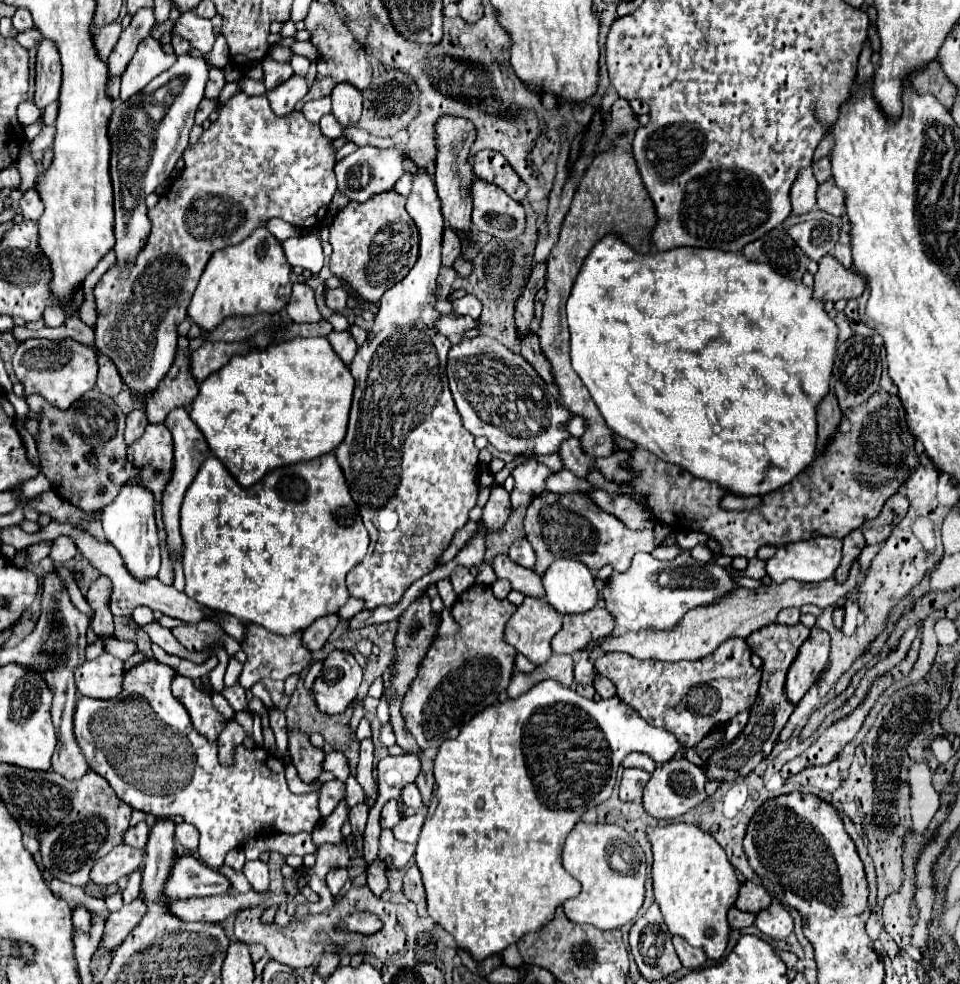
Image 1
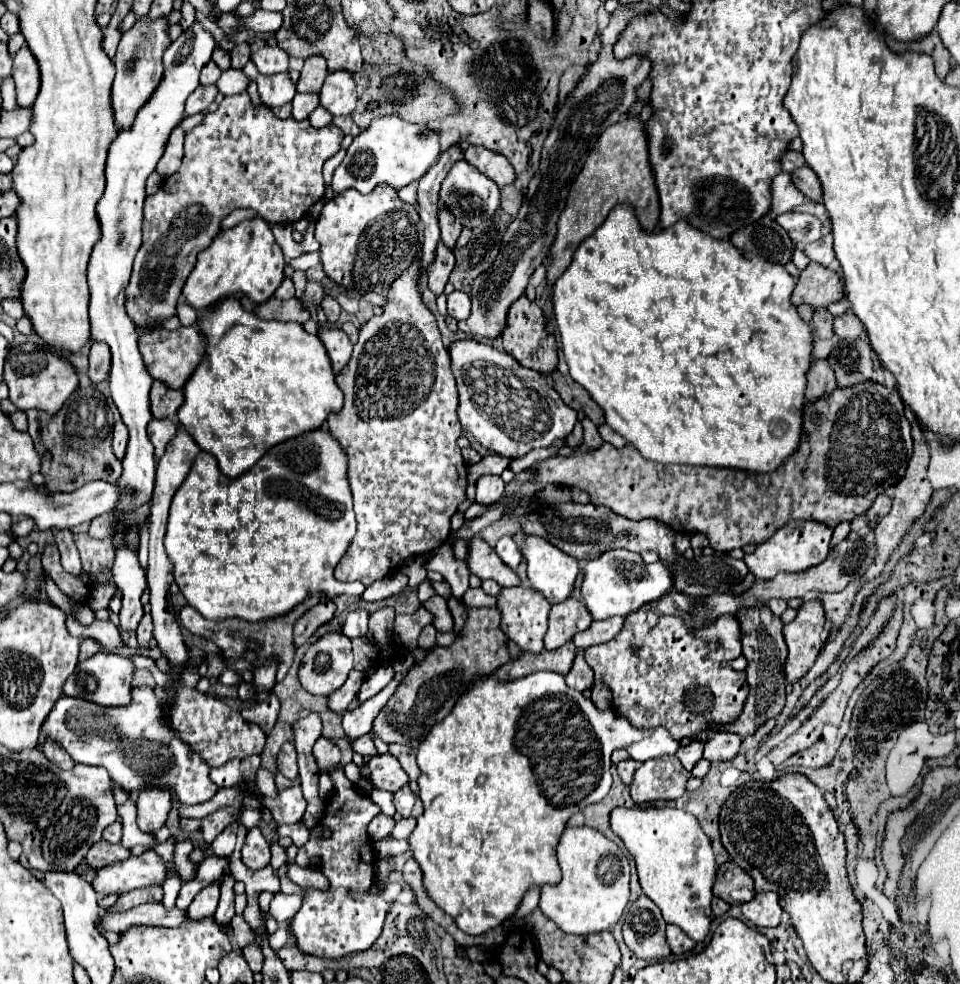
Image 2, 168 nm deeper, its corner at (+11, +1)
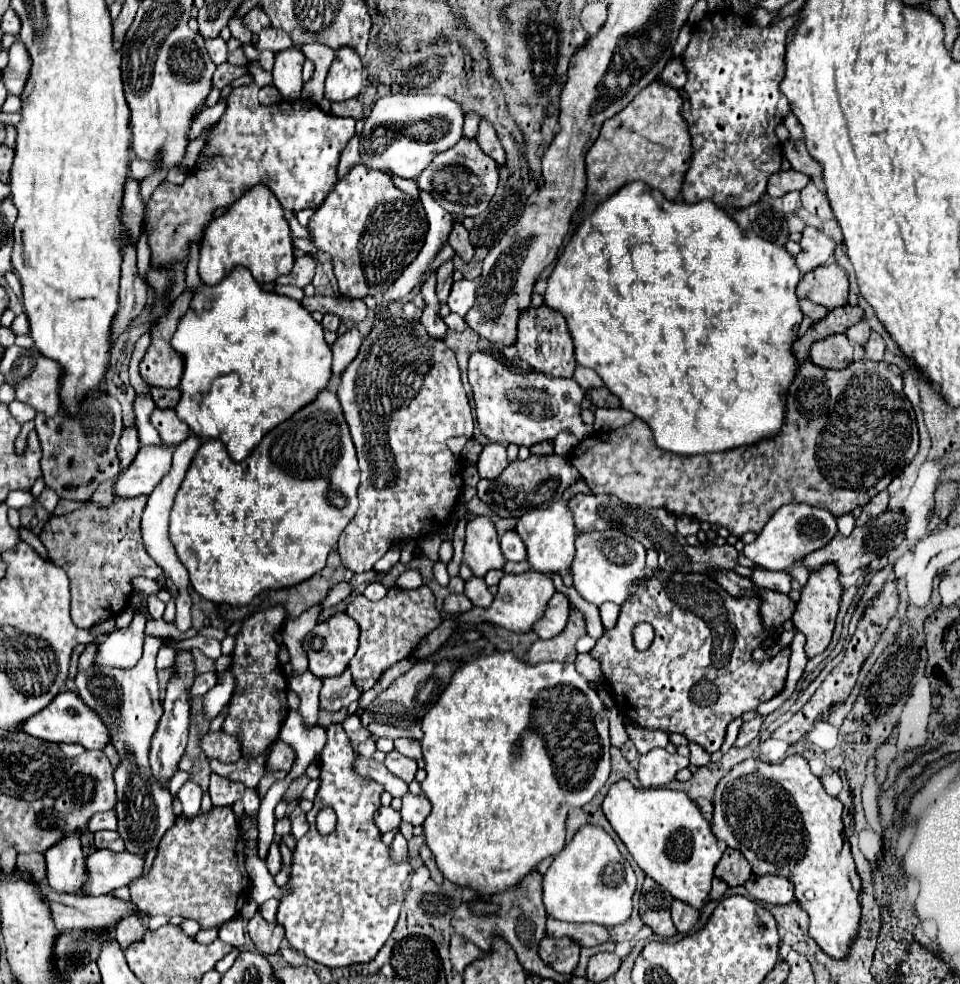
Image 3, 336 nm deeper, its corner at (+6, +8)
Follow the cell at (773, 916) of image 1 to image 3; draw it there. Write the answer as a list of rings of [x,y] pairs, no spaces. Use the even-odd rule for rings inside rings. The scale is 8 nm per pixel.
[[[777,875],[757,877],[755,881],[747,883],[745,889],[749,891],[749,897],[753,901],[761,901],[767,905],[787,905],[787,903],[795,901],[793,883],[783,877],[777,877]]]

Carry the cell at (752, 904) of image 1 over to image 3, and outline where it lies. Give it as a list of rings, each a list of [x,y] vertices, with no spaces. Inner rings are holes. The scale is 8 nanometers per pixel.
[[[725,849],[721,861],[715,867],[715,877],[725,881],[729,887],[739,887],[755,879],[749,861],[735,849]]]

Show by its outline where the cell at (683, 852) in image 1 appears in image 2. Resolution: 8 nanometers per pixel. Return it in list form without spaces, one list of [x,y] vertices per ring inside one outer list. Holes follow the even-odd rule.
[[[618,806],[610,812],[612,832],[634,854],[640,886],[644,894],[662,910],[668,924],[680,926],[692,940],[706,938],[710,928],[710,900],[716,876],[716,862],[710,838],[698,820],[680,808],[654,806]]]

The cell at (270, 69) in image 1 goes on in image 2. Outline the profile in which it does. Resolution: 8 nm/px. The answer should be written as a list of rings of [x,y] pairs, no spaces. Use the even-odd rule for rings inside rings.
[[[262,46],[250,58],[260,74],[278,74],[288,70],[288,54],[278,46]]]

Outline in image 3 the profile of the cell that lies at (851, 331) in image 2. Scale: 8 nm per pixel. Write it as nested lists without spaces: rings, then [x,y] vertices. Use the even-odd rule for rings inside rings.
[[[859,321],[859,323],[855,323],[855,325],[851,325],[847,331],[845,331],[845,335],[849,337],[849,341],[851,341],[851,345],[855,345],[855,347],[861,347],[865,341],[867,341],[867,335],[871,333],[871,327],[865,323],[865,321]]]

